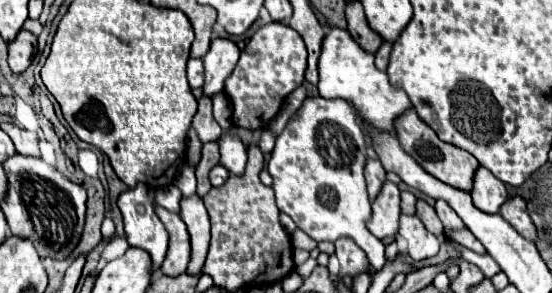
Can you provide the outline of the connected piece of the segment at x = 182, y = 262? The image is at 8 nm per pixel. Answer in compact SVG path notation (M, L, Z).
M157 206L157 216L165 224L169 232L169 250L161 264L161 272L167 276L179 276L187 270L189 256L191 256L191 244L189 244L189 232L185 222L181 222L179 214L167 212L165 208Z

